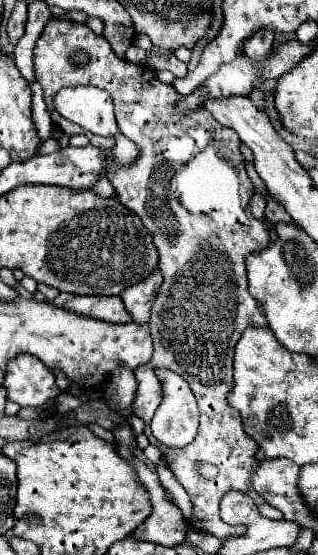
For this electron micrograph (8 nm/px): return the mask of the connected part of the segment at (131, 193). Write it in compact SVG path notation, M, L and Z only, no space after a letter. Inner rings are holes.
M52 17L44 27L40 39L36 41L34 71L36 81L44 89L44 99L48 111L52 113L52 123L60 127L64 135L72 137L84 133L90 143L98 145L104 153L110 153L110 149L114 147L114 137L104 139L86 133L78 129L78 125L66 121L54 109L54 95L60 89L94 85L110 93L114 101L118 131L124 137L132 139L134 145L138 145L138 157L130 165L106 161L106 175L114 185L120 203L134 211L154 235L154 245L160 253L160 273L164 277L150 317L154 353L150 365L134 369L138 381L138 393L134 395L134 415L144 419L150 444L162 451L166 465L190 495L190 525L196 531L210 533L218 539L224 539L228 535L244 535L246 529L226 525L220 517L220 501L228 493L228 489L236 489L252 497L262 517L282 519L282 513L270 507L252 489L250 471L258 465L258 445L252 441L252 437L246 437L240 413L226 403L226 395L234 385L234 347L242 331L248 325L266 327L266 313L262 313L262 305L258 305L258 301L254 301L254 297L250 297L248 293L246 257L268 247L266 225L270 223L262 223L254 219L252 213L246 213L246 221L238 225L238 229L242 229L238 237L214 237L214 241L186 241L186 237L182 237L182 229L174 225L174 221L182 221L182 209L178 209L178 201L174 201L174 177L178 177L178 169L182 169L182 165L186 165L186 161L190 161L194 153L202 153L202 149L210 149L210 145L214 145L218 153L226 153L226 161L230 161L230 165L238 169L238 177L246 181L246 189L252 189L252 183L244 169L246 161L240 153L242 141L232 129L220 125L206 109L180 111L176 105L182 95L172 85L162 83L152 69L118 57L110 49L110 43L104 37L94 35L94 31L84 23ZM72 53L86 53L88 61L84 65L76 65L72 61ZM156 367L166 367L182 375L198 397L200 429L196 439L184 449L166 447L152 435L150 423L162 401L161 386L154 374ZM198 463L214 463L218 467L218 477L214 481L202 481L196 473Z

